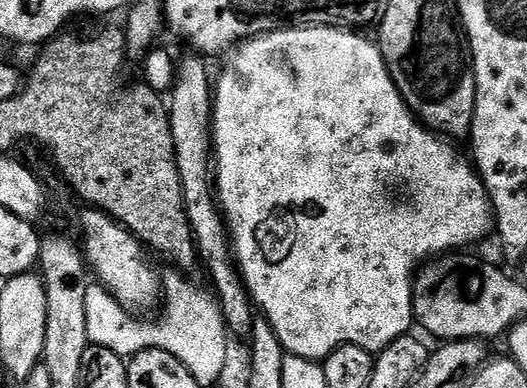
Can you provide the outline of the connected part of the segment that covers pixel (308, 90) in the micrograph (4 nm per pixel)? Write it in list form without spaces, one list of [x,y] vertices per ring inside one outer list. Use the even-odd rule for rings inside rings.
[[[298,26],[296,28],[286,28],[284,30],[272,30],[270,34],[259,34],[255,38],[247,38],[244,42],[237,43],[232,47],[229,59],[225,62],[225,67],[221,70],[221,75],[216,75],[215,89],[213,91],[213,124],[211,127],[211,141],[213,144],[212,157],[215,159],[215,198],[219,203],[219,210],[223,215],[228,234],[231,239],[231,249],[235,255],[235,265],[240,273],[241,280],[249,291],[254,307],[258,311],[265,306],[289,306],[289,331],[285,334],[279,329],[278,322],[270,322],[273,314],[264,314],[263,318],[269,322],[277,338],[283,339],[284,345],[289,348],[307,348],[308,357],[314,360],[324,360],[328,354],[340,346],[358,346],[370,352],[380,352],[386,350],[398,336],[406,333],[409,325],[414,325],[413,317],[413,286],[415,275],[418,273],[420,264],[428,263],[430,260],[437,260],[440,254],[445,254],[448,250],[461,250],[464,246],[473,246],[476,242],[484,240],[495,226],[493,208],[489,201],[489,192],[485,189],[485,183],[481,181],[481,175],[477,172],[477,167],[468,157],[465,158],[452,146],[454,143],[448,137],[434,132],[428,126],[422,124],[417,115],[409,109],[403,100],[403,96],[397,91],[397,86],[393,82],[393,77],[389,75],[389,69],[385,67],[385,61],[381,55],[376,41],[368,42],[364,38],[364,33],[354,32],[349,28],[338,28],[336,26]],[[325,294],[335,296],[335,326],[341,326],[341,330],[325,330]]]

